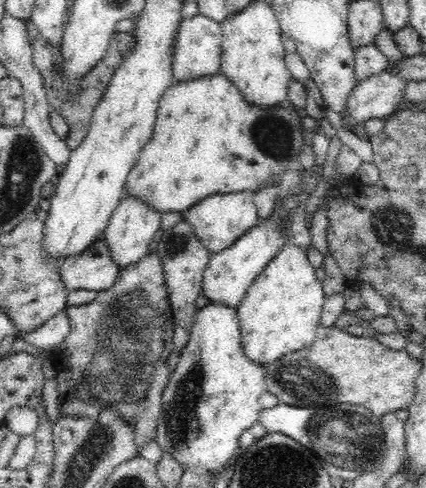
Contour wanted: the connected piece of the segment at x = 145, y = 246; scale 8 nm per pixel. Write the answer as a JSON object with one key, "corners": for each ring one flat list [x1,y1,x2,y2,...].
{"corners":[[127,193,120,200,103,232,109,243,113,261,117,262,119,267,131,265,132,262,137,262,144,254,150,252,151,239,155,236,155,232,161,229,161,214,161,211,151,207,147,201,137,195]]}

